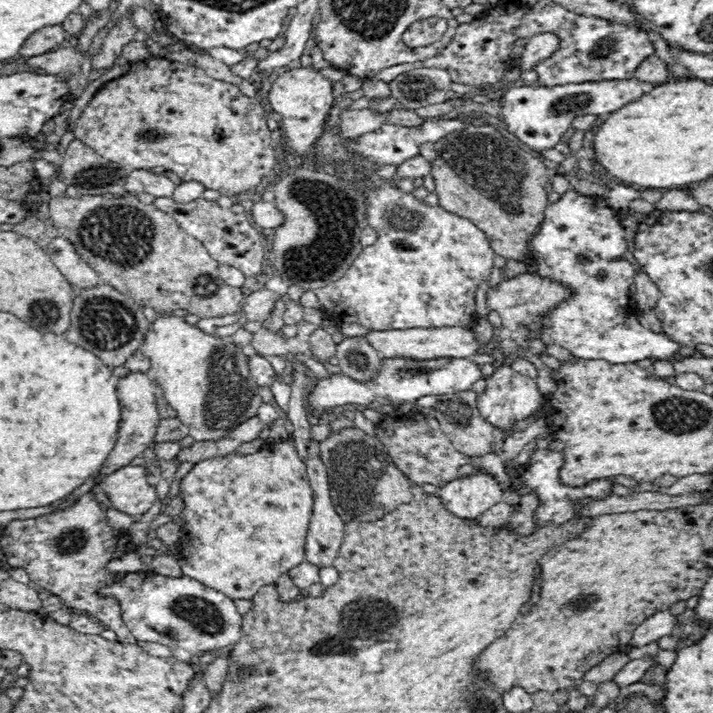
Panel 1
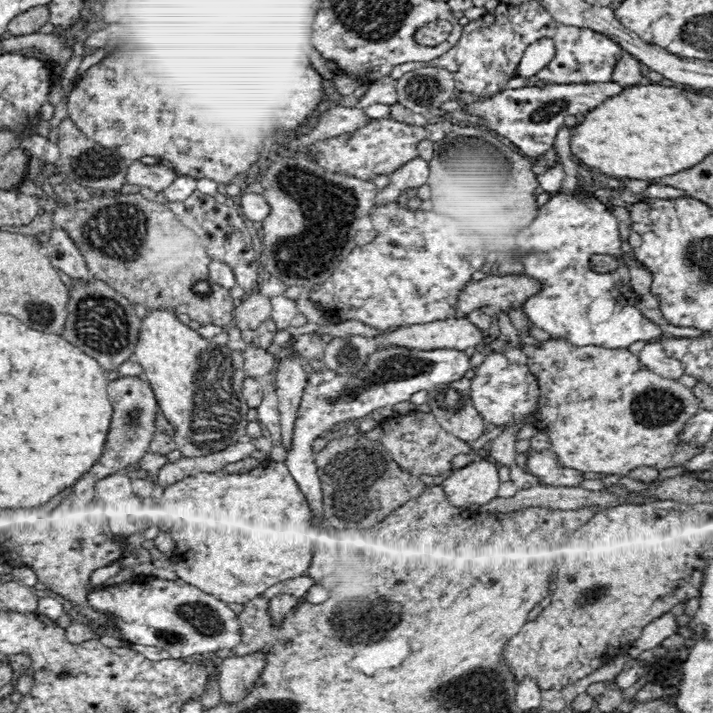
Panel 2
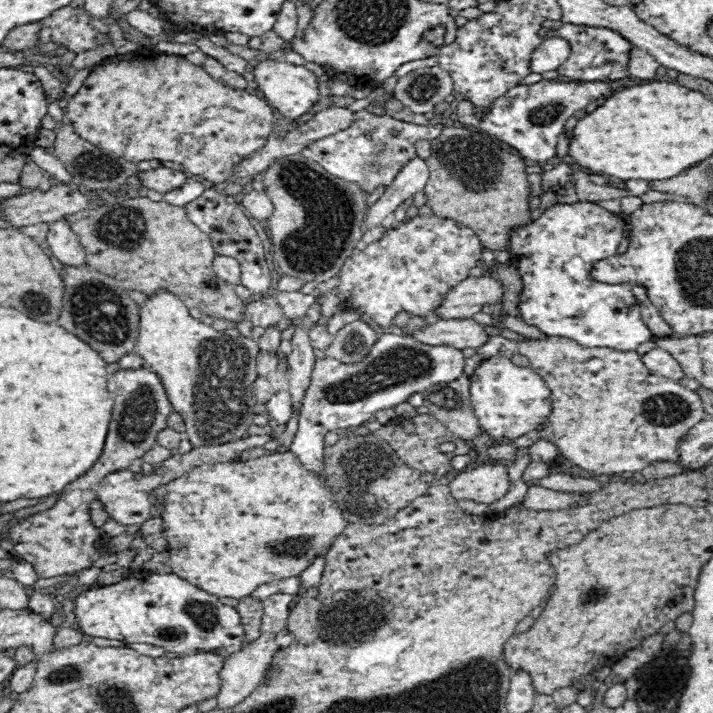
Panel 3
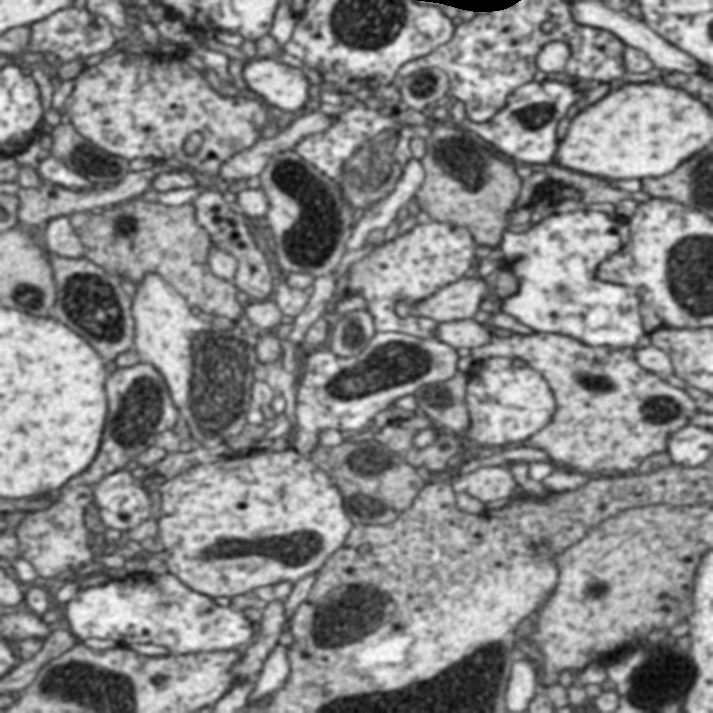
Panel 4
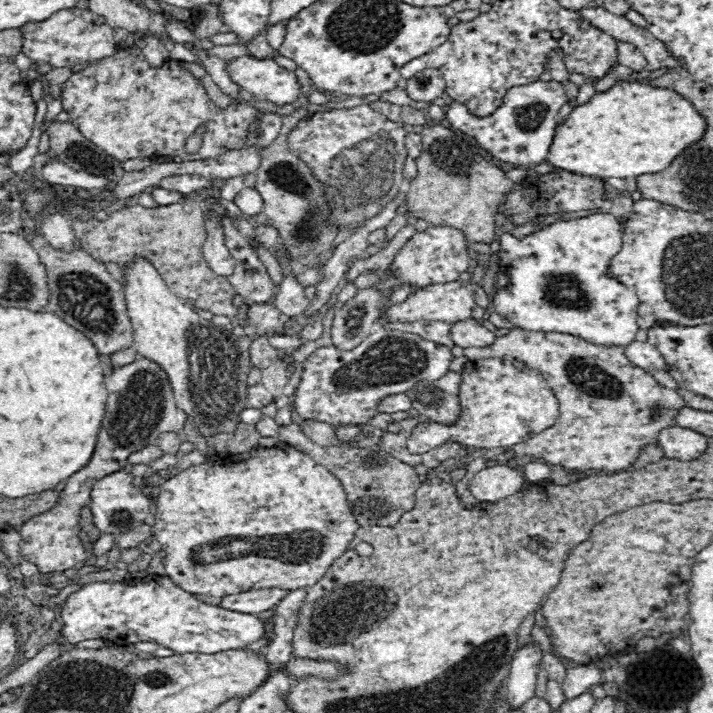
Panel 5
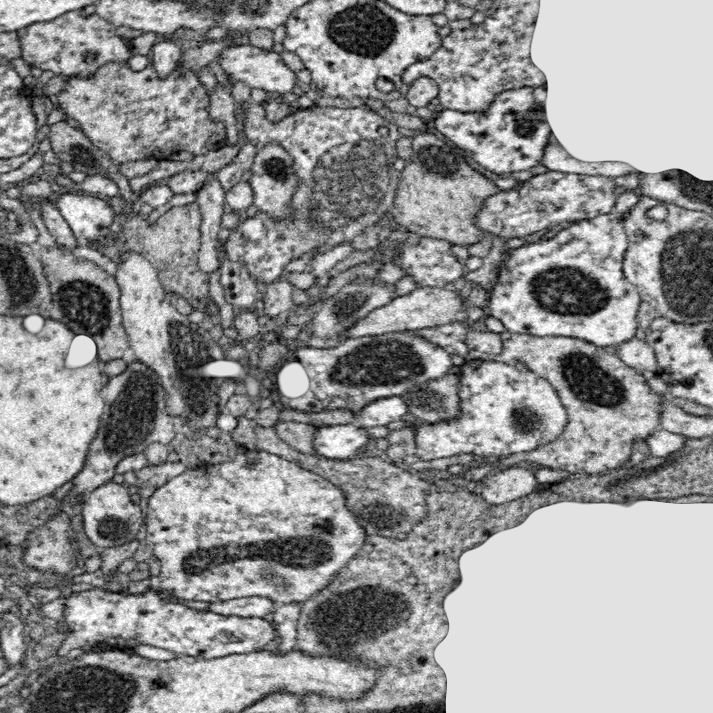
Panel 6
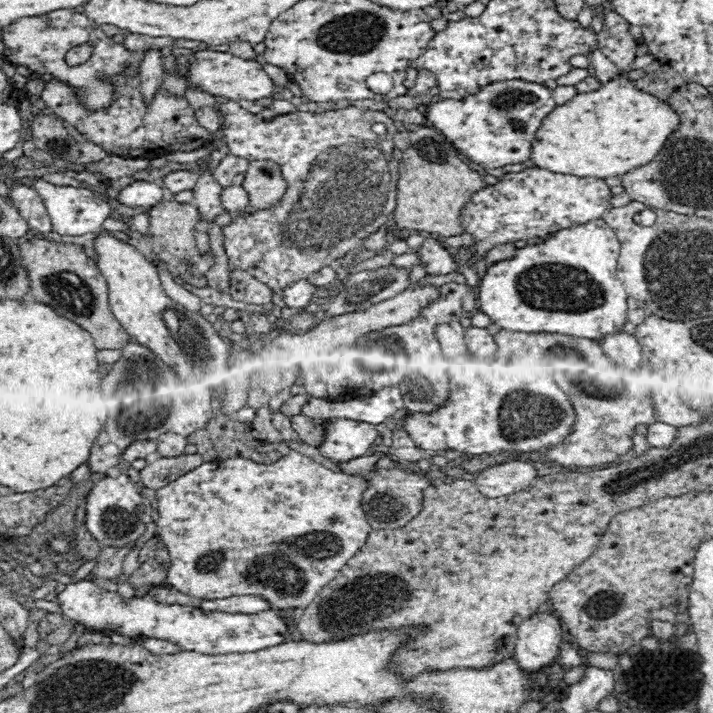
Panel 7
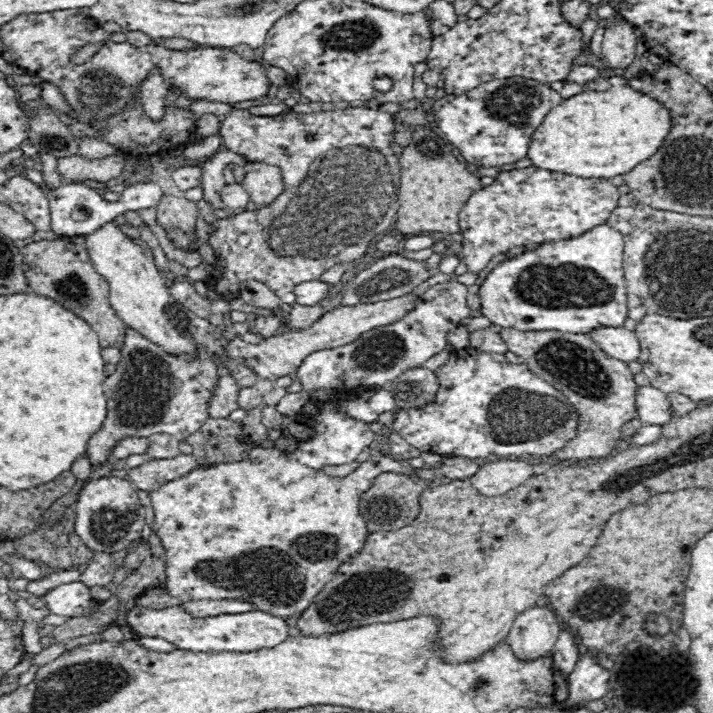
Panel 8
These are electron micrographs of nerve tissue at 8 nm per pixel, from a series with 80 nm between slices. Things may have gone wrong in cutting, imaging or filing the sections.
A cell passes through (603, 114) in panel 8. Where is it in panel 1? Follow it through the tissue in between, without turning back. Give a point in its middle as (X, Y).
(682, 134)

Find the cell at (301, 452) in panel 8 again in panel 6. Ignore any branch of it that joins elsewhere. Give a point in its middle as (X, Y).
(337, 444)

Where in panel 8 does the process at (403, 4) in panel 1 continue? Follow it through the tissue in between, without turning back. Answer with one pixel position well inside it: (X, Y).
(333, 47)

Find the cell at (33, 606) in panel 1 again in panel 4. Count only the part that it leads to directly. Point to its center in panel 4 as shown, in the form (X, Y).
(7, 591)

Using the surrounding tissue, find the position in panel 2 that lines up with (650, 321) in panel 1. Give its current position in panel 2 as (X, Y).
(646, 306)

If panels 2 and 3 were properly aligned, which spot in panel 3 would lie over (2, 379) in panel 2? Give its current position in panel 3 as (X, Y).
(5, 374)

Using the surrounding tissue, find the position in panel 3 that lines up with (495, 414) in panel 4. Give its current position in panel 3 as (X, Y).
(495, 414)

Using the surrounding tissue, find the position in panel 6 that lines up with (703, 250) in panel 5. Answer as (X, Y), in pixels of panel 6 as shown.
(709, 248)

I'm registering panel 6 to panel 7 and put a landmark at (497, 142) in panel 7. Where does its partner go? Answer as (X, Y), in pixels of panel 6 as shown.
(499, 149)

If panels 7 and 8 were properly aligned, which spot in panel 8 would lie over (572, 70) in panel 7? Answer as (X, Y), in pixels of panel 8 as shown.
(577, 70)

